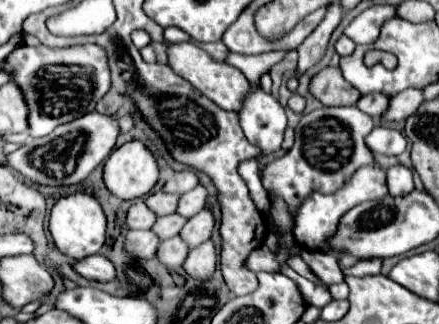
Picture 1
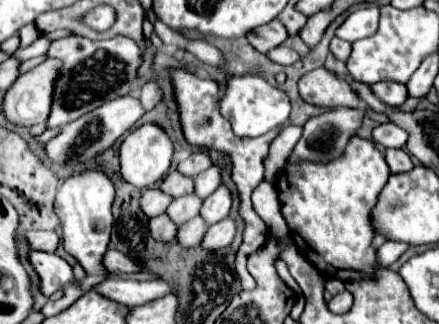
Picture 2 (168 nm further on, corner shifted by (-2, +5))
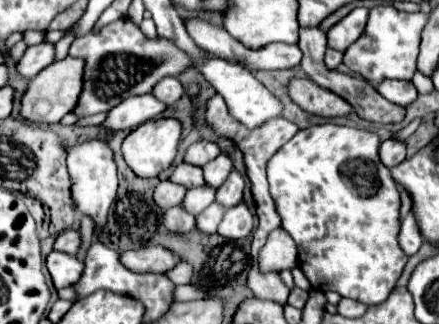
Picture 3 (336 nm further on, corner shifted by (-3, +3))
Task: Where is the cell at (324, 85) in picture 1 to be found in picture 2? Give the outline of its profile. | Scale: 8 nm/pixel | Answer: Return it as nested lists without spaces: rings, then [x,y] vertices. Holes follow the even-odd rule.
[[[319,67],[305,73],[299,81],[299,95],[319,107],[361,107],[359,95],[349,87],[349,83],[337,77],[333,71]]]

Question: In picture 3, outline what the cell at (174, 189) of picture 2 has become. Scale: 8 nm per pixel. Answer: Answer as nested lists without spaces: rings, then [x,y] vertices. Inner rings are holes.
[[[180,163],[180,165],[174,169],[170,181],[180,183],[180,185],[184,185],[186,189],[192,189],[192,187],[204,185],[202,167],[194,167],[194,165],[190,165],[190,163]]]

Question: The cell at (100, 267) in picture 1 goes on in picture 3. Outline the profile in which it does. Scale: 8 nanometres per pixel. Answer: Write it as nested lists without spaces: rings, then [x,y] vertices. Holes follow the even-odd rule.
[[[150,245],[136,251],[124,251],[122,263],[136,273],[166,273],[180,263],[180,257],[162,245]]]

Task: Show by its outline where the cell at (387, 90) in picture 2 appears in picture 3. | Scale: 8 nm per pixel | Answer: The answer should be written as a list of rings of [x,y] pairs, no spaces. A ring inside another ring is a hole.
[[[392,79],[382,81],[378,85],[378,93],[382,97],[386,97],[388,101],[392,101],[396,105],[402,105],[402,107],[410,105],[418,97],[418,91],[410,81],[392,81]]]

